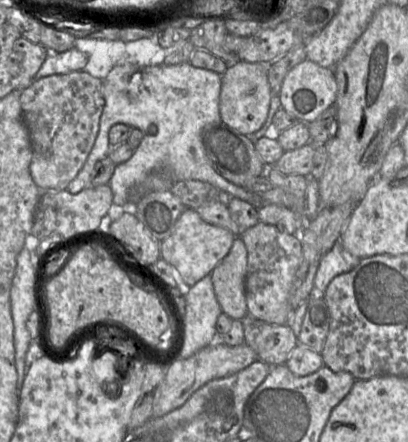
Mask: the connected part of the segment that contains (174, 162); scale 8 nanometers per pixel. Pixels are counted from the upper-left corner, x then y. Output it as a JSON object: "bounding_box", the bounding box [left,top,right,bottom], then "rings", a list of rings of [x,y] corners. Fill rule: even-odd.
{"bounding_box":[67,62,262,212],"rings":[[[190,62],[156,66],[123,64],[114,66],[102,82],[105,104],[100,117],[99,132],[84,166],[67,187],[71,194],[90,187],[91,174],[96,163],[105,158],[112,149],[109,142],[110,128],[115,124],[126,124],[140,129],[144,135],[133,156],[116,165],[108,184],[112,190],[113,204],[122,206],[125,212],[132,211],[136,205],[129,201],[129,190],[141,186],[151,173],[160,168],[168,170],[174,182],[208,182],[218,190],[250,203],[256,209],[262,207],[260,193],[237,186],[216,172],[201,141],[205,126],[221,122],[219,103],[222,75],[194,67]]]}

